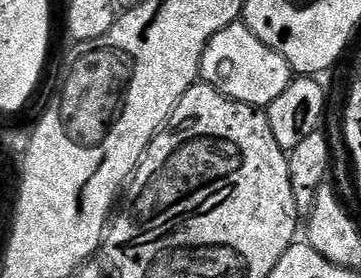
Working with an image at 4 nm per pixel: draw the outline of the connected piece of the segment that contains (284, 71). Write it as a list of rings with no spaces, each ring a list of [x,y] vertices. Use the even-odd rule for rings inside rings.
[[[238,22],[219,30],[215,38],[207,46],[201,59],[200,79],[219,90],[224,96],[238,100],[244,104],[251,104],[255,108],[264,109],[291,83],[291,69],[287,61],[275,50],[271,50],[244,22]]]

